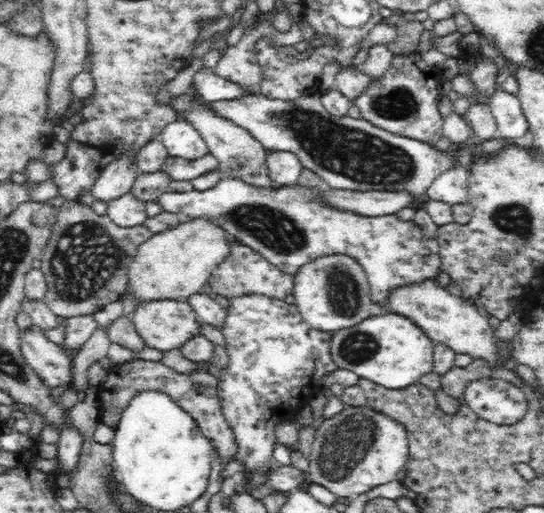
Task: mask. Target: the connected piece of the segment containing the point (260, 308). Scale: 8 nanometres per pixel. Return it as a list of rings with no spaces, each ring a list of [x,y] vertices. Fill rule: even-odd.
[[[246,294],[230,298],[230,309],[228,309],[228,317],[225,317],[223,326],[221,327],[221,333],[225,337],[225,349],[229,355],[228,367],[226,371],[222,371],[222,379],[217,381],[217,395],[221,399],[221,413],[224,414],[225,421],[231,427],[233,435],[235,435],[236,443],[236,459],[242,459],[244,461],[244,473],[250,475],[252,471],[260,469],[268,469],[276,463],[272,457],[272,451],[274,451],[274,443],[276,443],[276,437],[274,437],[274,425],[290,419],[292,415],[298,415],[298,411],[302,409],[304,403],[308,403],[308,399],[320,391],[320,383],[322,383],[322,377],[326,377],[328,373],[337,370],[337,365],[333,363],[332,355],[330,355],[330,344],[332,339],[331,332],[323,332],[320,330],[313,330],[301,316],[300,310],[296,307],[296,304],[288,305],[284,300],[280,298],[270,298],[264,294]]]

